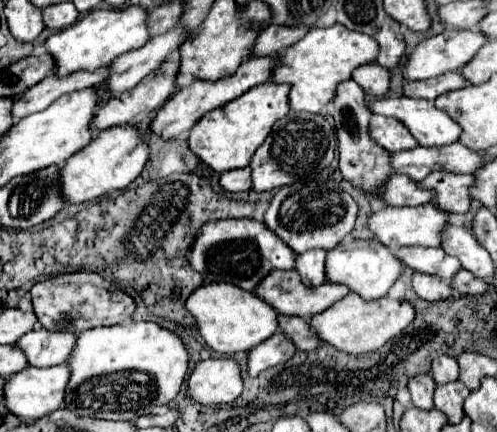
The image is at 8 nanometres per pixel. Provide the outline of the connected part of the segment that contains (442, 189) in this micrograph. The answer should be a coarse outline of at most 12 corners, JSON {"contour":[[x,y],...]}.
{"contour":[[433,171],[421,187],[449,213],[471,207],[473,175]]}

